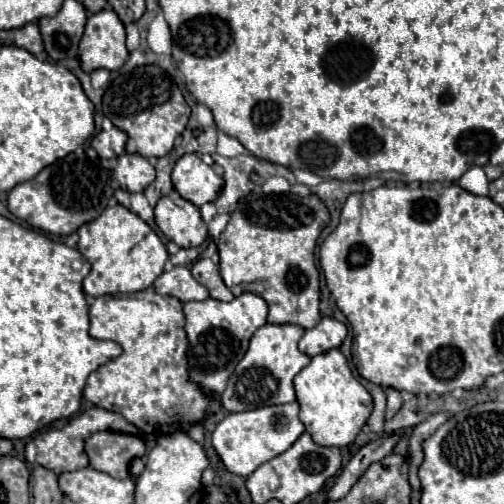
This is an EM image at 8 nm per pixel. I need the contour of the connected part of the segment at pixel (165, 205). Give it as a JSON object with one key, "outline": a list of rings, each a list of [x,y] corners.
{"outline":[[[162,197],[154,207],[154,217],[158,229],[178,247],[198,247],[208,237],[200,209],[182,197]]]}

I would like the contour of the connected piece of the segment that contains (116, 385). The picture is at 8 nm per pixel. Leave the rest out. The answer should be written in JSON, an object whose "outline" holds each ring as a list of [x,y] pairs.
{"outline":[[[152,289],[130,295],[102,295],[90,305],[90,335],[112,339],[122,345],[122,355],[110,359],[90,373],[84,397],[96,407],[122,415],[142,433],[162,435],[164,429],[186,429],[210,413],[220,411],[220,403],[204,395],[188,379],[182,303]]]}

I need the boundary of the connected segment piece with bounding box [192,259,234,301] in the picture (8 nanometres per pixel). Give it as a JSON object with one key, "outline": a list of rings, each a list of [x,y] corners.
{"outline":[[[198,259],[192,265],[192,275],[196,281],[200,281],[202,285],[208,287],[212,299],[218,299],[218,301],[232,301],[234,299],[232,291],[224,285],[224,281],[218,273],[218,265],[214,265],[212,259]]]}

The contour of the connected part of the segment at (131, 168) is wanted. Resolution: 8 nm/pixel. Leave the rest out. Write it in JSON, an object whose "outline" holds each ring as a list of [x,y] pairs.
{"outline":[[[124,153],[118,157],[114,177],[124,191],[144,191],[156,177],[154,167],[142,155]]]}

